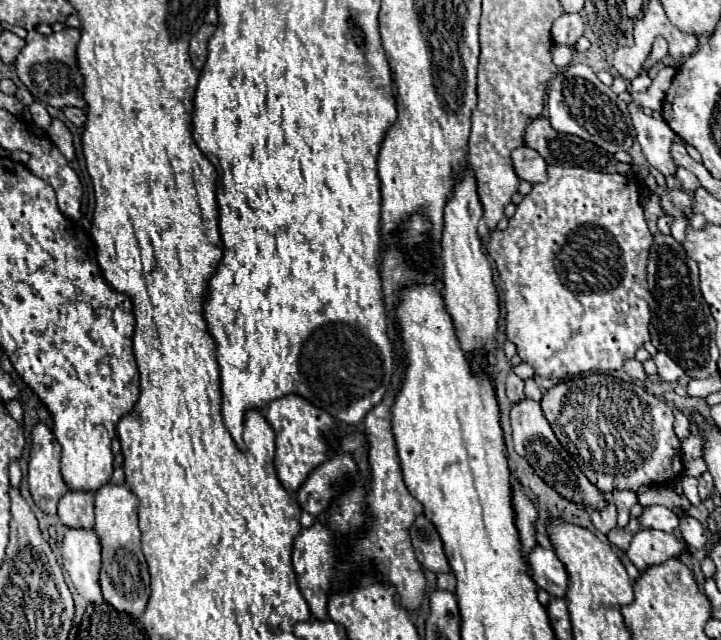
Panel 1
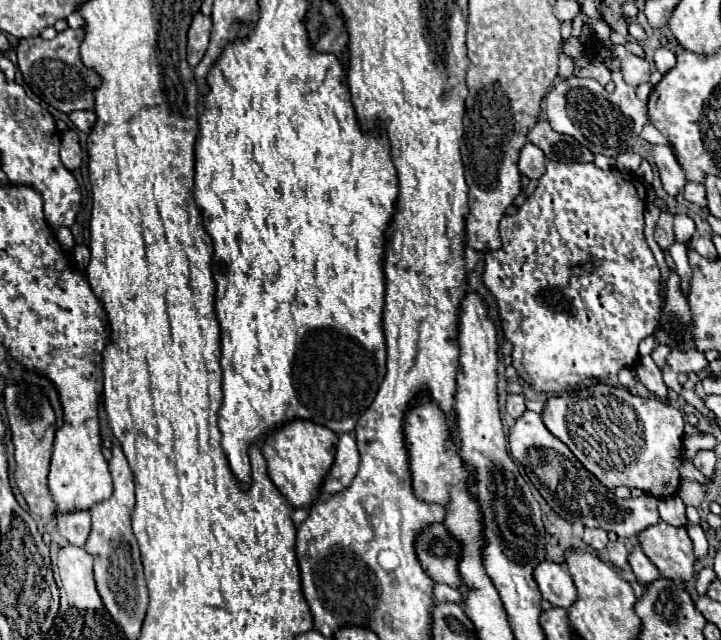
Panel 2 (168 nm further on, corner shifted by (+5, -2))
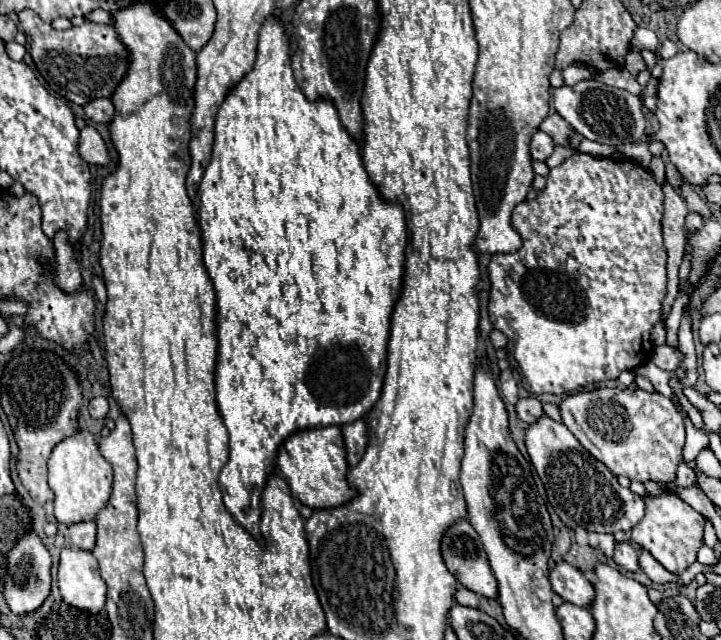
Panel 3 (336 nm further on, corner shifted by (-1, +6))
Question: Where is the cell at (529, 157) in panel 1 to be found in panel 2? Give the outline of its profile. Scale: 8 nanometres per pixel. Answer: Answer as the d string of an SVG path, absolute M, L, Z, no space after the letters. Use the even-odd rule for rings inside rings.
M525 144L519 152L519 172L529 180L539 180L545 174L545 156L535 144Z

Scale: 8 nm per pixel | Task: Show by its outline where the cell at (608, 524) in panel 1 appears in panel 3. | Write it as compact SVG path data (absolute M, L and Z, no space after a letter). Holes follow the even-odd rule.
M589 532L589 546L599 550L601 554L605 554L607 558L613 556L615 550L615 538L611 534L597 534L597 532Z

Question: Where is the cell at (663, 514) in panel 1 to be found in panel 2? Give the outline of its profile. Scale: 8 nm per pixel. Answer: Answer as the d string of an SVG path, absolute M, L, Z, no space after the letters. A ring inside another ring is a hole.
M525 412L519 416L509 432L509 450L523 464L529 480L547 504L565 520L581 522L589 528L605 528L613 530L619 538L629 538L641 534L649 526L661 522L657 510L657 498L643 494L639 498L621 500L611 490L607 490L591 472L583 468L583 464L571 454L571 450L557 440L543 424L537 412Z

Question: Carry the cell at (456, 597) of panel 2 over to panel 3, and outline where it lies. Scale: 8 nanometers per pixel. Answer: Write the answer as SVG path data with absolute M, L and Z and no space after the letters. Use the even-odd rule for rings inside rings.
M463 586L457 590L455 600L457 600L457 604L461 604L461 606L479 608L479 596L477 596L475 592L471 592L471 590L467 590L467 588L463 588Z

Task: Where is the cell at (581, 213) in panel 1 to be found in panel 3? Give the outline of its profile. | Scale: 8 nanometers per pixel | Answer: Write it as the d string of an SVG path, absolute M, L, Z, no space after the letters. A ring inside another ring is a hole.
M575 152L563 164L551 168L547 174L545 188L537 194L535 200L521 202L513 212L513 226L523 238L523 246L513 254L493 254L489 262L489 280L491 280L491 298L489 298L489 316L497 330L507 338L507 351L511 366L516 368L533 394L569 394L581 386L593 382L615 380L623 370L635 370L651 358L653 342L651 330L659 322L661 302L667 294L667 252L661 232L663 218L663 190L653 180L653 176L629 158L595 158L585 152Z

